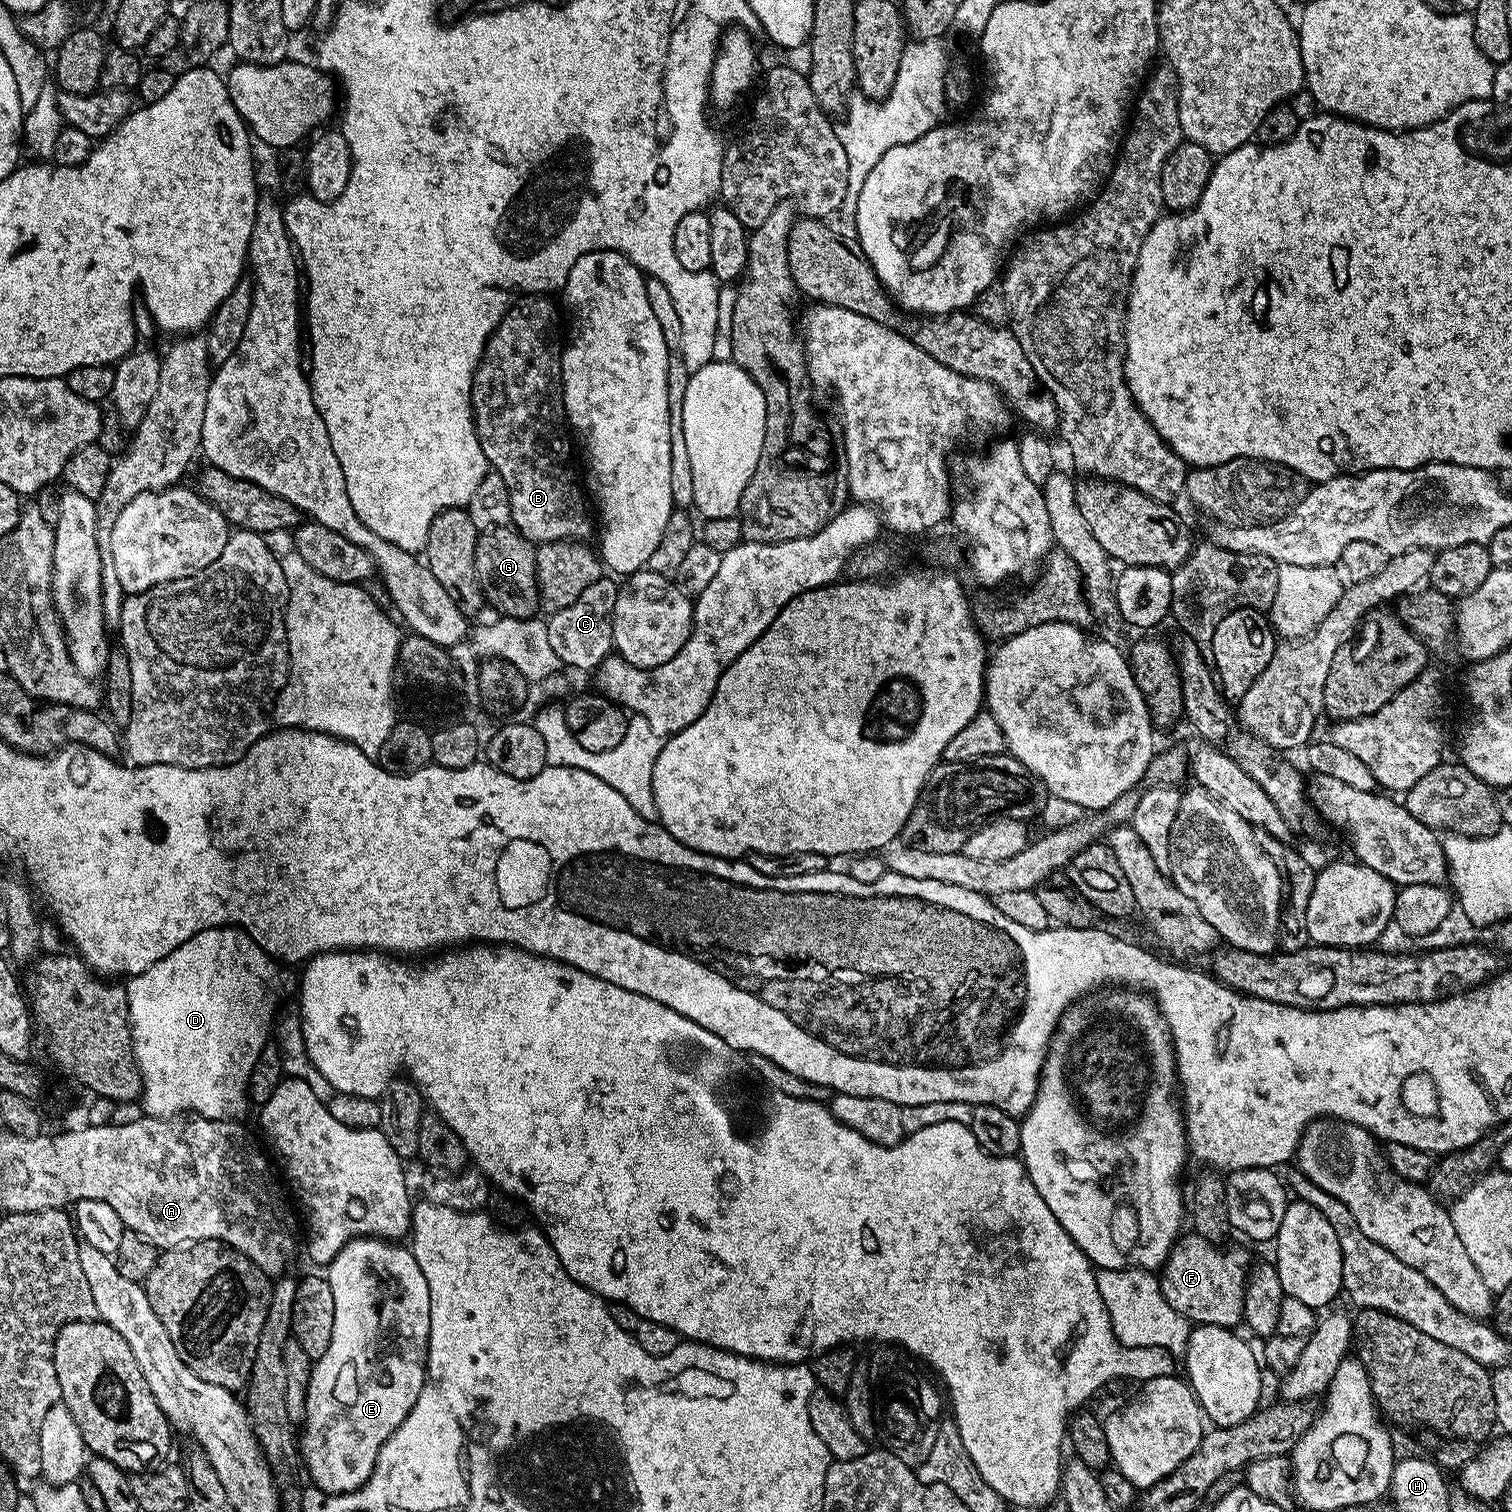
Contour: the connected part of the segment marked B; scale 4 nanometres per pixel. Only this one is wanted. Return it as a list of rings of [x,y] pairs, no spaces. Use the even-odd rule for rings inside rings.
[[[528,298],[525,304],[513,303],[500,324],[488,337],[484,356],[472,379],[472,414],[476,417],[476,433],[488,466],[506,482],[511,527],[534,546],[559,540],[583,541],[592,532],[588,504],[572,465],[572,440],[564,414],[562,382],[562,336],[560,316],[548,298]]]

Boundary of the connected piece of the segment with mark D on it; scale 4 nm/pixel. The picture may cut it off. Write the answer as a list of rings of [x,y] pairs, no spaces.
[[[235,926],[227,928],[207,928],[194,938],[182,942],[166,958],[154,962],[145,972],[131,977],[127,981],[128,989],[128,1021],[132,1027],[132,1049],[134,1058],[140,1067],[140,1077],[144,1079],[144,1091],[142,1093],[142,1109],[145,1116],[157,1116],[158,1118],[176,1118],[181,1114],[191,1114],[193,1116],[204,1116],[207,1120],[234,1120],[239,1121],[240,1115],[247,1108],[250,1108],[248,1096],[248,1083],[251,1072],[261,1060],[261,1052],[264,1051],[265,1044],[269,1043],[270,1033],[274,1028],[274,1017],[276,1003],[280,1000],[280,968],[281,965],[267,956],[265,952],[248,937],[245,932]]]

